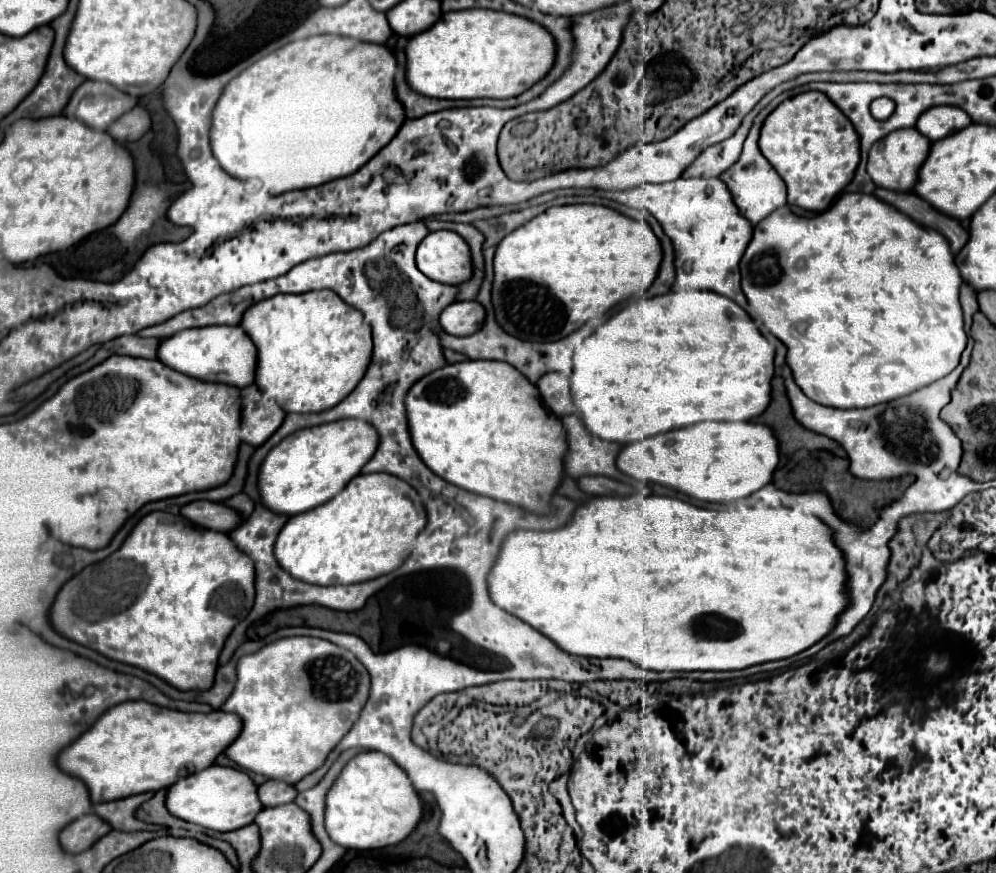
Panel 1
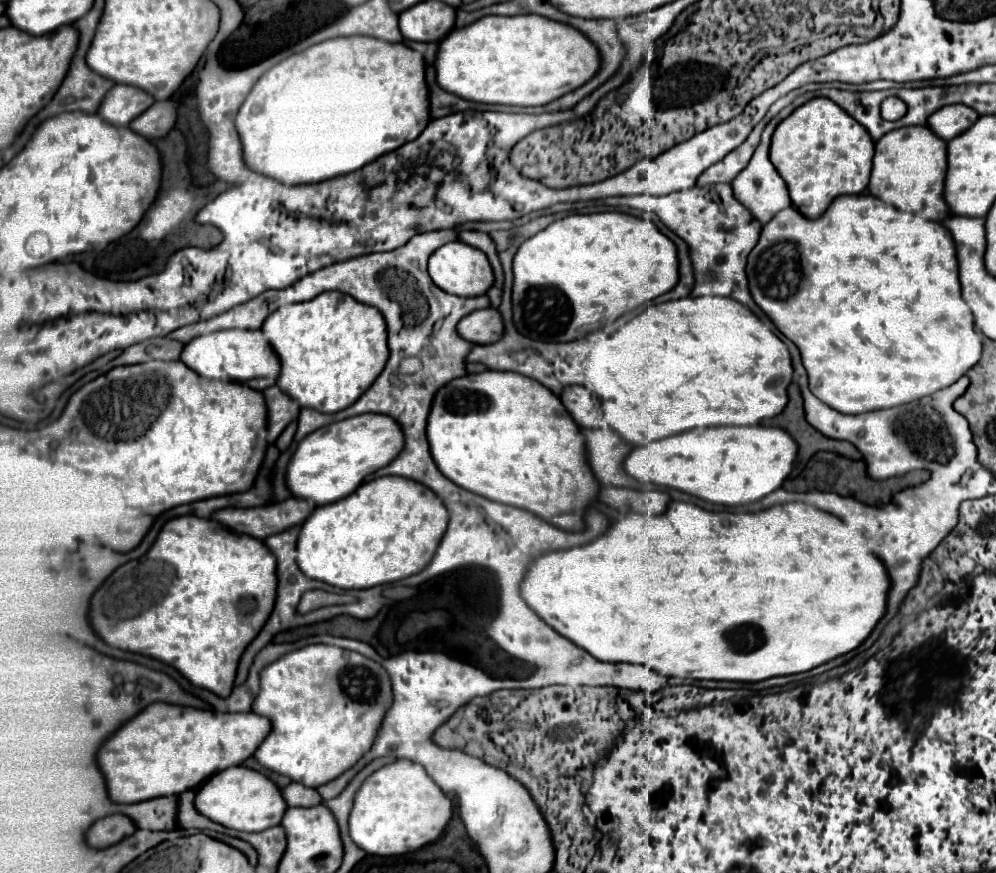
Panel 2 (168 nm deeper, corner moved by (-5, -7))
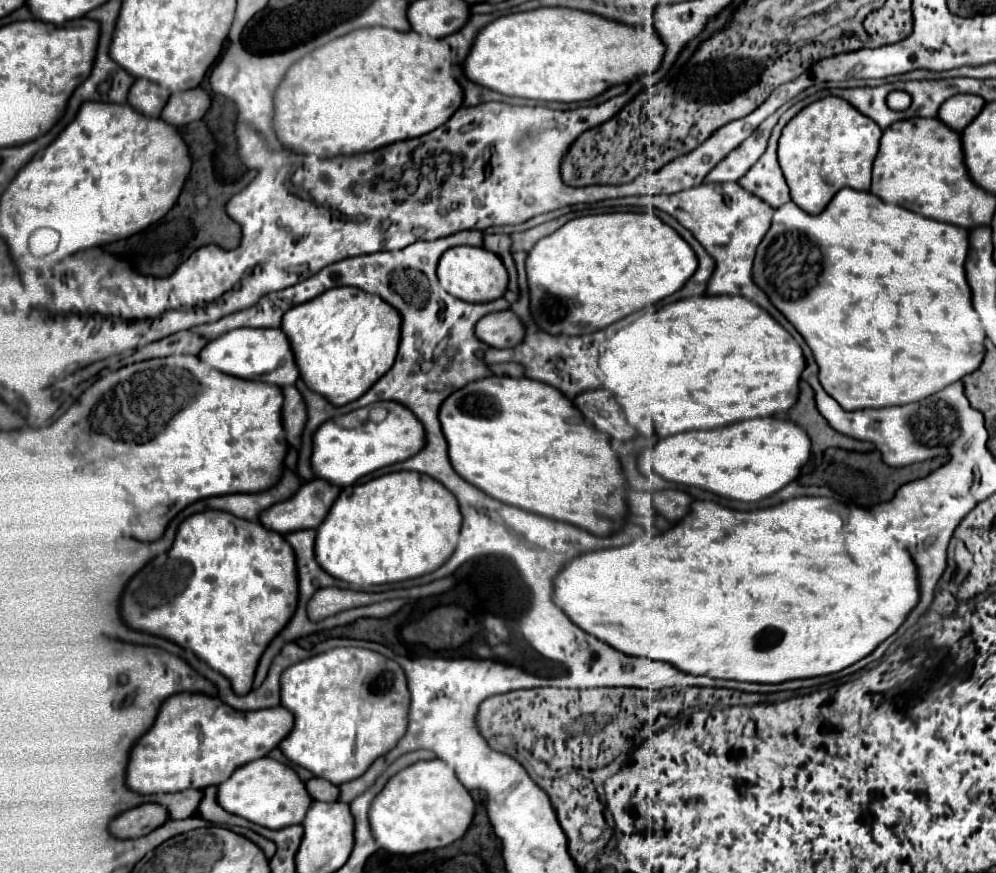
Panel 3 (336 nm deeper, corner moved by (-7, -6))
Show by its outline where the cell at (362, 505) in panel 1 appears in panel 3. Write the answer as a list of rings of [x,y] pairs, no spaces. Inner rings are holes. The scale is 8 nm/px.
[[[396,471],[370,479],[362,485],[344,487],[334,501],[328,517],[316,529],[316,559],[332,577],[352,585],[382,585],[396,583],[442,567],[454,553],[460,537],[462,513],[456,497],[430,475],[414,471]]]

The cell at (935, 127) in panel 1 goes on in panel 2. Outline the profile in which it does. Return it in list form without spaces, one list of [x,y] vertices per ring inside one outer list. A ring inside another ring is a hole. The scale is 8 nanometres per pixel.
[[[944,106],[940,110],[936,110],[930,118],[928,118],[928,128],[942,140],[952,140],[956,136],[960,136],[962,132],[966,132],[974,122],[978,120],[976,112],[972,112],[972,108],[968,106]]]

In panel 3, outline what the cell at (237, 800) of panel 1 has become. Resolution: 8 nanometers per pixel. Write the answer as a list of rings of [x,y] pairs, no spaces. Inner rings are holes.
[[[270,757],[246,763],[232,773],[228,781],[218,785],[218,803],[222,809],[240,815],[252,823],[258,823],[268,829],[284,829],[290,825],[300,825],[312,805],[312,797],[306,789],[306,783],[298,773]]]

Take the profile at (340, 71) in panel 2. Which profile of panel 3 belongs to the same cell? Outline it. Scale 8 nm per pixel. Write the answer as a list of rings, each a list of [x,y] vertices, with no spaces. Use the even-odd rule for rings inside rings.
[[[390,27],[356,29],[294,63],[274,97],[274,131],[278,139],[304,157],[334,157],[366,153],[378,147],[414,139],[444,125],[462,107],[464,93],[454,75],[454,57],[446,41]]]

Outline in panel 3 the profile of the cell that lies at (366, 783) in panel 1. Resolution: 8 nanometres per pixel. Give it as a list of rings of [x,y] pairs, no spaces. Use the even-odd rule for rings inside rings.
[[[442,759],[418,761],[394,775],[370,807],[370,827],[378,845],[390,853],[412,855],[462,839],[474,819],[476,803]]]

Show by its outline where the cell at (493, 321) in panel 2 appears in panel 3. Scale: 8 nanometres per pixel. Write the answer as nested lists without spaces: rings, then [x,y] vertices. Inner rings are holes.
[[[498,311],[482,317],[476,325],[476,337],[494,349],[510,349],[522,343],[526,329],[512,311]]]

